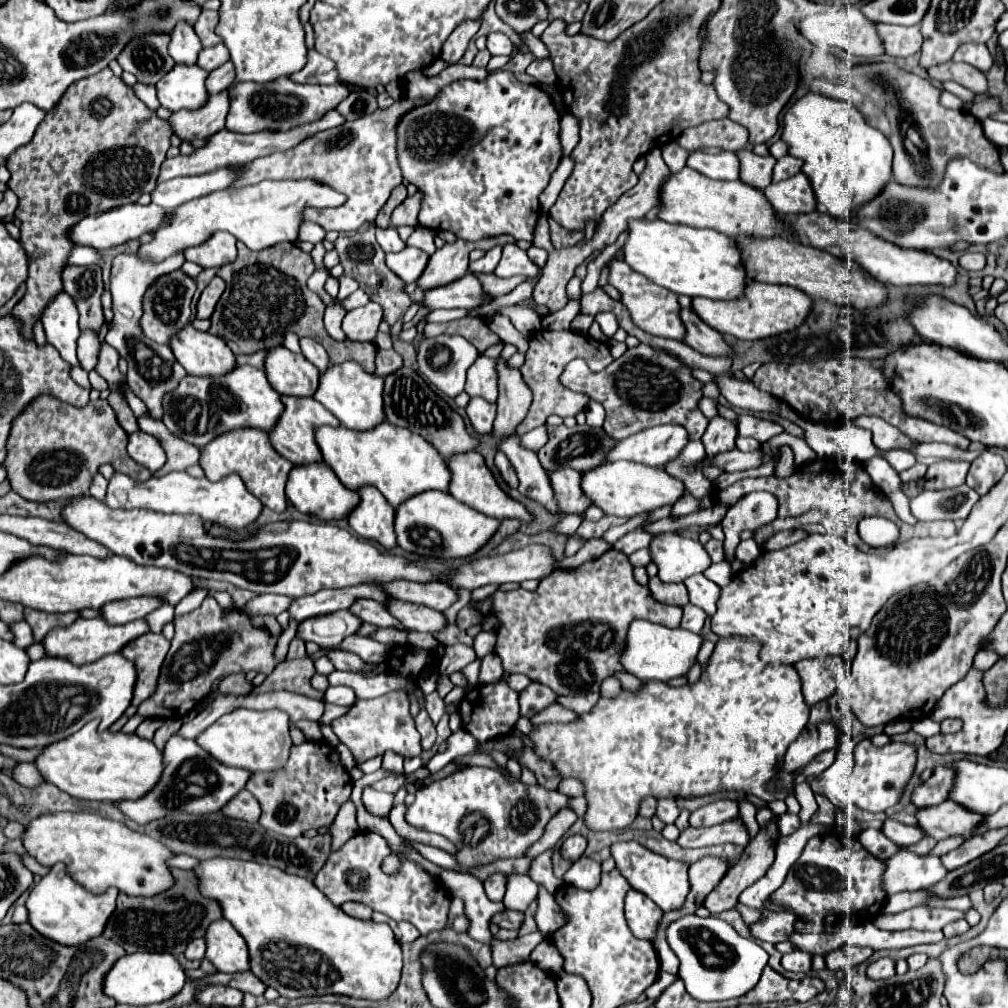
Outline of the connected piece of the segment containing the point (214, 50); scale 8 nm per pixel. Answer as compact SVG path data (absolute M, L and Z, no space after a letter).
M215 45L215 47L203 49L203 51L199 53L197 65L199 65L201 69L205 69L205 71L213 71L213 69L221 67L227 59L229 59L227 47L225 47L225 45Z

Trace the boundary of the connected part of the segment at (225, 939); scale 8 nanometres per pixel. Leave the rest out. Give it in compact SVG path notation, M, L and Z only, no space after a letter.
M227 919L211 923L205 933L205 941L207 941L205 957L217 967L217 971L221 973L249 971L251 965L247 943Z

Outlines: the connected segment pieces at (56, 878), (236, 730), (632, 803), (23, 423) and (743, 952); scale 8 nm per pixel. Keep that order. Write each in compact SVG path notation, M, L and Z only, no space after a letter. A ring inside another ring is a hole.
M63 863L53 865L49 875L45 875L33 887L25 905L29 911L29 923L37 933L59 945L83 945L103 933L111 913L115 911L117 891L109 889L103 895L93 895L79 883L75 885L75 881L69 875L63 875L61 873L63 869L65 869Z
M235 709L233 713L227 713L219 717L213 725L209 725L195 743L211 753L219 763L227 767L241 767L251 773L255 771L271 771L281 765L285 765L291 749L291 737L289 737L289 717L281 709L269 709L269 711L249 711L249 709Z
M731 637L731 639L719 639L715 645L715 651L709 659L707 669L703 671L701 679L695 685L683 685L683 687L669 687L665 683L659 681L651 681L647 683L639 693L627 693L621 691L615 699L599 699L599 703L595 705L595 709L591 713L581 715L577 721L573 723L559 723L559 725L537 725L531 733L531 739L535 743L535 753L545 759L551 761L559 773L563 777L579 777L583 779L585 787L587 787L587 813L585 813L585 823L589 829L595 831L611 831L611 829L625 829L633 823L633 819L639 813L639 805L645 797L653 795L655 799L663 799L663 797L699 797L699 795L707 795L707 793L719 793L719 791L743 791L747 795L755 795L763 801L777 801L777 799L785 799L789 793L793 791L795 785L795 775L793 773L783 773L783 753L787 751L789 743L795 741L799 737L799 733L803 731L803 727L807 725L809 719L809 707L803 701L803 693L801 693L801 681L799 675L795 673L793 665L763 665L757 657L761 645L755 641L747 641L747 637Z
M35 397L35 403L23 409L23 413L15 417L15 425L11 425L11 437L7 437L7 461L3 461L1 467L7 469L11 489L23 499L57 501L87 493L91 477L103 463L111 463L117 471L129 475L135 481L147 481L153 477L147 467L141 467L127 455L127 433L119 427L115 411L105 399L89 401L85 407L75 407L63 405L63 401L55 401L55 397Z
M693 913L693 915L687 915L687 917L679 917L679 921L673 921L673 923L667 927L667 943L671 945L671 951L673 951L673 953L679 957L679 961L681 961L681 967L679 967L679 977L683 979L685 989L689 991L689 995L691 995L691 997L695 997L695 999L699 999L699 1001L723 1001L723 999L735 999L735 997L745 995L747 991L751 991L751 989L757 985L757 981L759 981L759 977L761 977L761 973L763 973L763 969L765 969L765 965L767 965L767 959L769 959L769 955L767 955L767 953L765 953L765 951L763 951L763 949L761 949L755 941L741 937L741 935L739 935L739 933L737 933L737 931L735 931L729 923L725 923L725 921L721 921L721 919L713 917L713 915L711 915L711 917L707 917L707 919L703 919L703 917L695 915L695 913ZM697 935L699 935L699 937L703 935L703 937L707 939L707 945L705 945L705 957L703 957L705 961L701 959L701 947L703 947L703 945L691 945L691 941L689 941L691 937L697 937Z

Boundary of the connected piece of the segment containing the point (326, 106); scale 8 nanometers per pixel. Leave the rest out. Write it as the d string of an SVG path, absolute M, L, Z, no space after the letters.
M279 79L271 83L233 83L229 87L229 115L227 129L235 133L257 133L257 131L289 131L303 123L317 121L327 111L335 109L349 91L335 85L299 85L291 79Z

